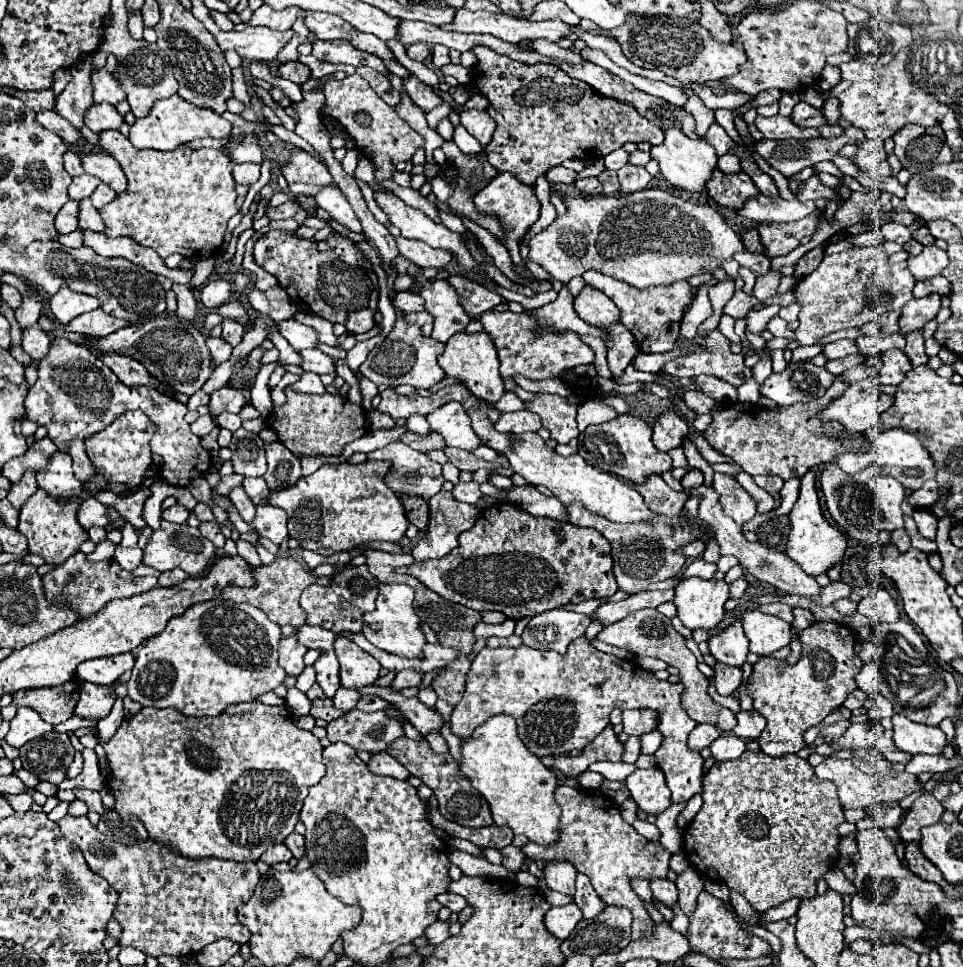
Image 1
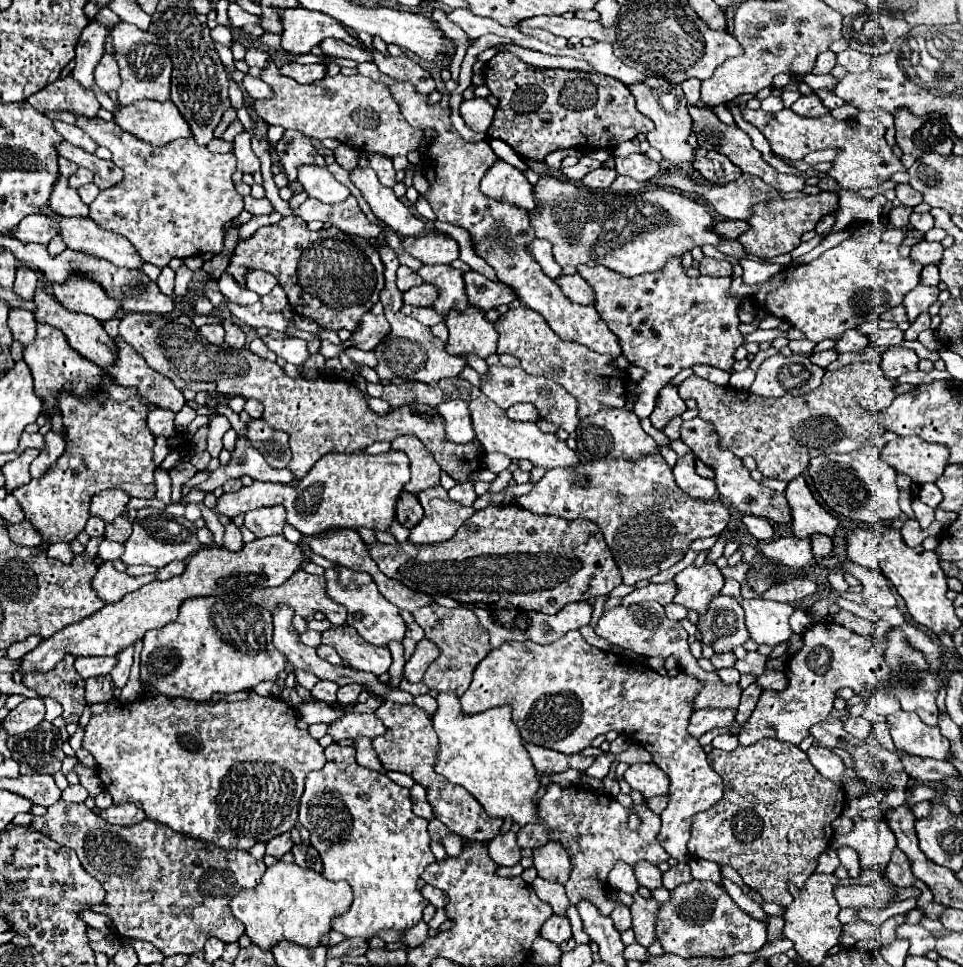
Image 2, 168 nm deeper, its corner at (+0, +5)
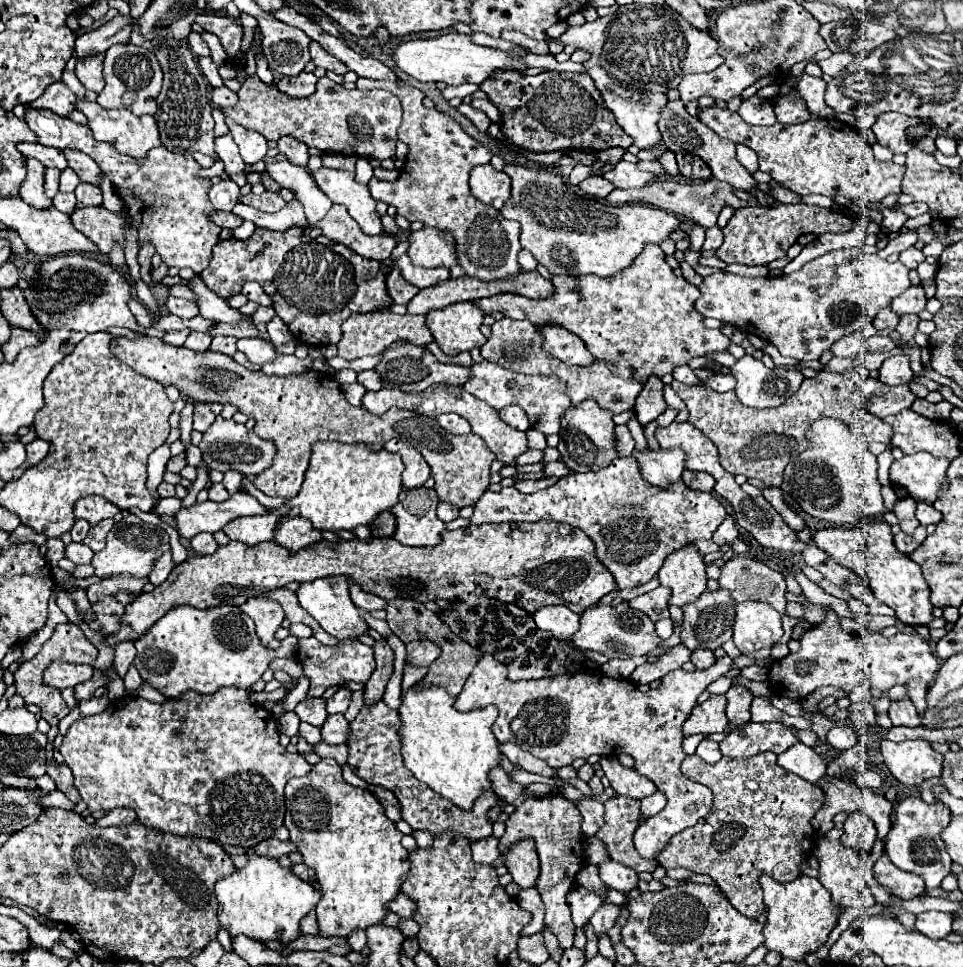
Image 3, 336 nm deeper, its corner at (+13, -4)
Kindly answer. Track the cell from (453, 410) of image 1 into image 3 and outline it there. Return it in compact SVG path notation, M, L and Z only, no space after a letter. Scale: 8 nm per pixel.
M440 414L436 420L446 432L452 432L452 434L468 434L470 432L468 420L464 420L458 414Z

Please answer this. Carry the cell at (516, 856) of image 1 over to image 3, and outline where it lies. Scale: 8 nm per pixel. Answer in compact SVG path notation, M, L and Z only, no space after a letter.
M488 836L484 840L478 840L472 844L472 858L476 864L488 864L492 866L492 862L500 856L498 852L498 838Z

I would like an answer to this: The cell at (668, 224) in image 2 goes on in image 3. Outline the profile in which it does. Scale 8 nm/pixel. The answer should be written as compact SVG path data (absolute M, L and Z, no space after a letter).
M506 164L504 172L512 178L512 196L500 214L522 224L522 248L530 250L552 274L596 274L610 278L628 268L646 244L662 244L680 228L680 220L674 214L648 204L606 206L594 198L584 198L574 188L566 188L560 174L546 168L534 170L520 164Z

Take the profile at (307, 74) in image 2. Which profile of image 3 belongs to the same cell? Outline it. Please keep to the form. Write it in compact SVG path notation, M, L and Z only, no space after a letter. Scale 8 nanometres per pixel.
M300 72L298 76L292 76L292 78L284 76L276 84L276 88L280 92L288 94L290 98L306 98L316 90L316 82L318 82L318 78L312 72Z

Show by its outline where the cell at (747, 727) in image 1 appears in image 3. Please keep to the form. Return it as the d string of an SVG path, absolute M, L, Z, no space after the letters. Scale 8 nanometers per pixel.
M732 686L726 692L726 716L732 726L744 726L750 722L750 704L752 704L752 692L742 686Z

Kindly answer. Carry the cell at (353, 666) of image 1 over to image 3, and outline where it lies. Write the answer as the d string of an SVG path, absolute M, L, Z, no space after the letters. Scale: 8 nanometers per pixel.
M310 636L310 638L300 640L296 656L304 666L304 676L310 678L308 696L322 696L330 686L342 686L342 682L350 682L350 680L366 684L370 674L376 668L374 650L370 646L366 646L366 644L362 644L360 640L338 642L336 646L324 646L314 636Z

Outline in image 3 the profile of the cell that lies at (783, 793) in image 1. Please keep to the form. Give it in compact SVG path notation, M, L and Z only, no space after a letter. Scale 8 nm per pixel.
M760 752L752 758L722 758L716 764L704 762L700 756L686 756L682 762L682 772L694 782L706 784L714 794L714 806L710 814L698 820L696 826L690 826L676 834L670 844L656 856L662 868L688 868L696 874L708 874L718 882L718 886L726 892L730 904L748 918L758 918L766 914L762 890L760 890L760 874L768 874L770 878L786 884L800 876L800 864L814 852L818 832L812 830L812 818L824 806L824 794L820 786L804 782L804 778L784 770L776 762L776 754Z

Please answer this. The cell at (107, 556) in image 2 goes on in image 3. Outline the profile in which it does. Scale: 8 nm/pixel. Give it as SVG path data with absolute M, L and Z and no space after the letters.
M70 544L66 548L66 558L70 558L74 564L90 564L94 558L94 552L88 550L88 546L84 544Z

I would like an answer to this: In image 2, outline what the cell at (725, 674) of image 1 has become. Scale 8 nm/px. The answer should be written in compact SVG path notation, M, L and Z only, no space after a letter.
M715 653L715 655L711 657L711 663L715 665L715 669L733 667L733 663L735 663L735 655L733 655L733 653Z

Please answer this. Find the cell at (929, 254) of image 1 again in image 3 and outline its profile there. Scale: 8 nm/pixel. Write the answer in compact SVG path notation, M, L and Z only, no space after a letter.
M908 248L908 250L904 250L904 252L900 254L900 262L902 262L906 268L910 268L910 270L918 268L918 264L922 264L924 260L926 260L926 258L924 258L922 250L918 250L918 248Z

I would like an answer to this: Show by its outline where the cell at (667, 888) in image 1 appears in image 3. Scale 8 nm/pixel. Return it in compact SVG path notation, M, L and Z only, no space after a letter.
M608 860L604 864L598 866L600 870L600 878L612 888L612 890L618 890L622 894L628 894L630 890L634 890L638 886L638 874L624 866L624 864L618 864L614 860Z

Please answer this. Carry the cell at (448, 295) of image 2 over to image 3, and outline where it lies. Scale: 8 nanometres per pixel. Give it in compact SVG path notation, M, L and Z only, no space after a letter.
M408 254L400 256L396 266L400 268L404 280L414 284L414 286L434 286L434 284L440 284L440 282L450 278L450 270L448 268L418 268L418 266L414 266L410 262Z

